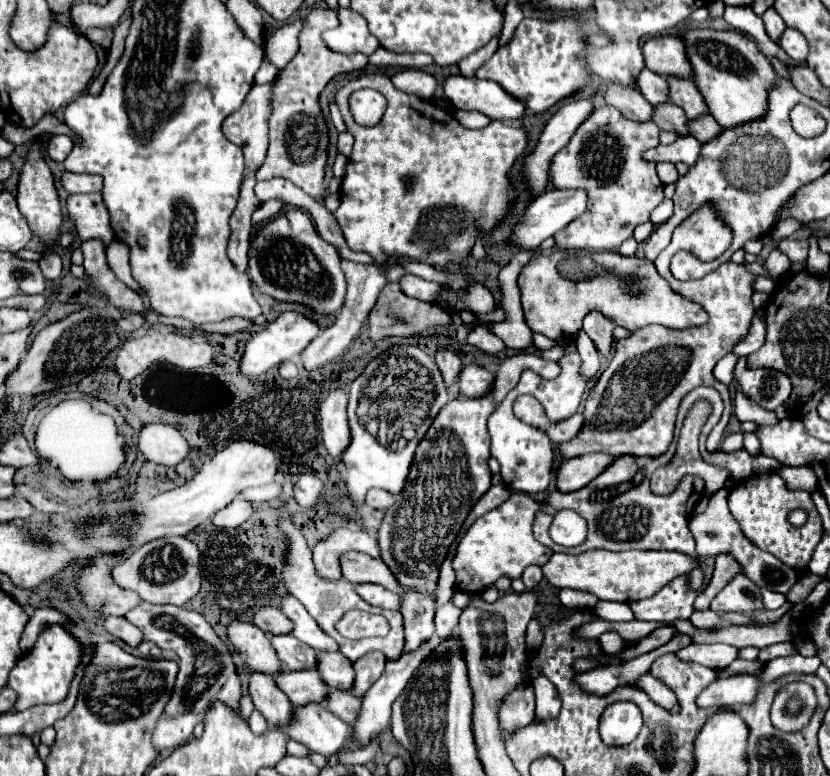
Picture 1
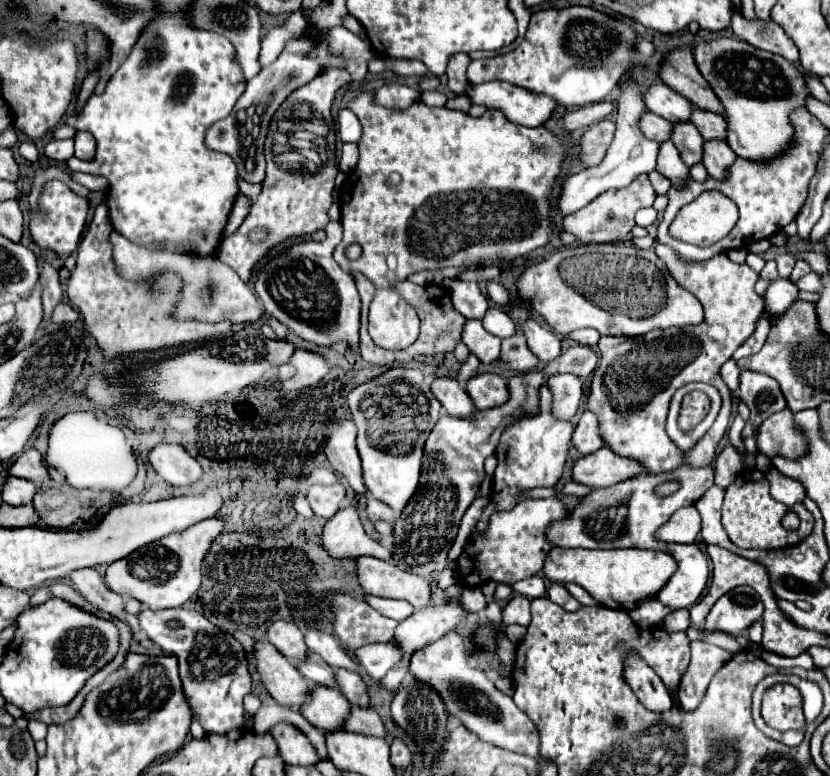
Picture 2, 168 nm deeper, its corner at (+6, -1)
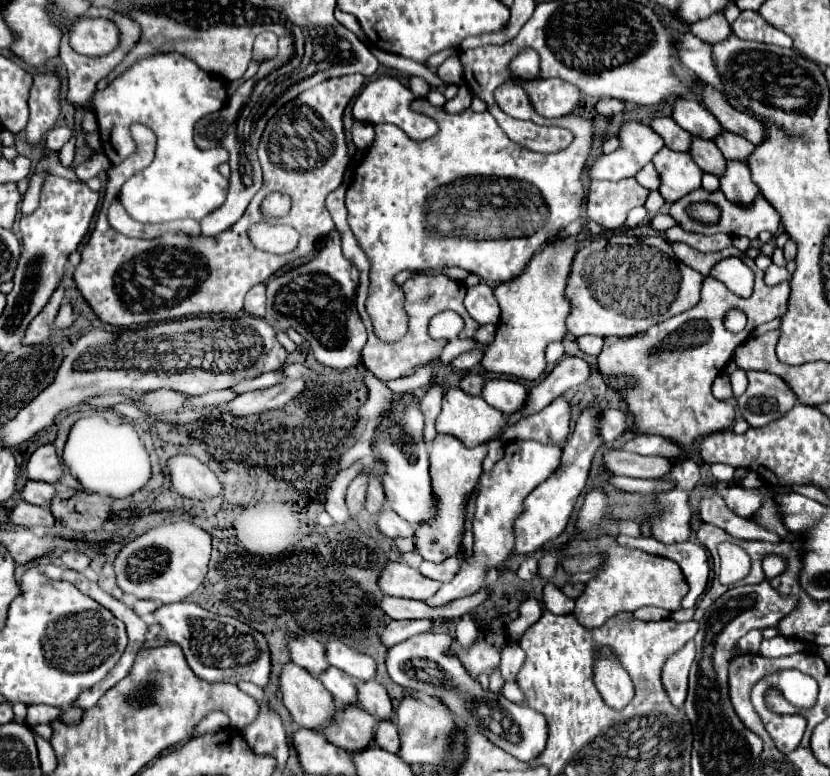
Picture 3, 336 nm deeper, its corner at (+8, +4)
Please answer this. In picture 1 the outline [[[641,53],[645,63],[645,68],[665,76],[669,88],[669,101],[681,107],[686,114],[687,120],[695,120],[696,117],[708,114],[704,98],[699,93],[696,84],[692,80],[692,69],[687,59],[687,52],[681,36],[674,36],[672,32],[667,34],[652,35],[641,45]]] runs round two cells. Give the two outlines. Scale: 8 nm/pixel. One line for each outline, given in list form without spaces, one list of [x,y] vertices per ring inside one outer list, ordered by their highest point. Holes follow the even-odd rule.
[[[672,32],[667,34],[652,35],[641,45],[641,53],[645,68],[663,76],[683,77],[684,80],[692,80],[692,69],[687,59],[687,52],[681,36],[674,36]]]
[[[665,76],[665,79],[669,88],[669,101],[682,108],[687,120],[708,114],[704,98],[693,80],[675,76]]]

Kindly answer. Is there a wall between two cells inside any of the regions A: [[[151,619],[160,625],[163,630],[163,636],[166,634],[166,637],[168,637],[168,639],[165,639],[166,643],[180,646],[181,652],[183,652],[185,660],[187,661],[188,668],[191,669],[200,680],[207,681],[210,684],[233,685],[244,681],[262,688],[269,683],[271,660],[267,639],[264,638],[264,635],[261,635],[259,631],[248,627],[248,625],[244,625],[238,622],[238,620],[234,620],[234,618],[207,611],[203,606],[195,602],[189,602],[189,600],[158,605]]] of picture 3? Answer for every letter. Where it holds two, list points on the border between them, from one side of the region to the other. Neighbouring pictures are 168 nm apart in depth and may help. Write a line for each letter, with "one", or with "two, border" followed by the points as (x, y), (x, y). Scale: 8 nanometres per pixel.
A: one

